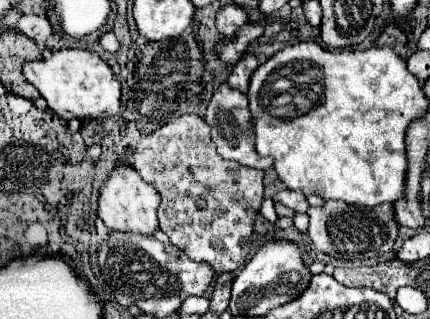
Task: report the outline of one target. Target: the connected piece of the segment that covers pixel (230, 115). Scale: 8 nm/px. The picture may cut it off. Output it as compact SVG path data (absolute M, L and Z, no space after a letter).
M223 83L209 101L205 121L211 127L211 141L217 145L217 153L221 157L239 161L245 167L253 167L253 169L261 169L261 171L271 167L271 159L261 159L255 153L255 147L251 145L251 113L249 113L249 105L247 105L247 95L243 95L237 89L231 89L227 83Z

